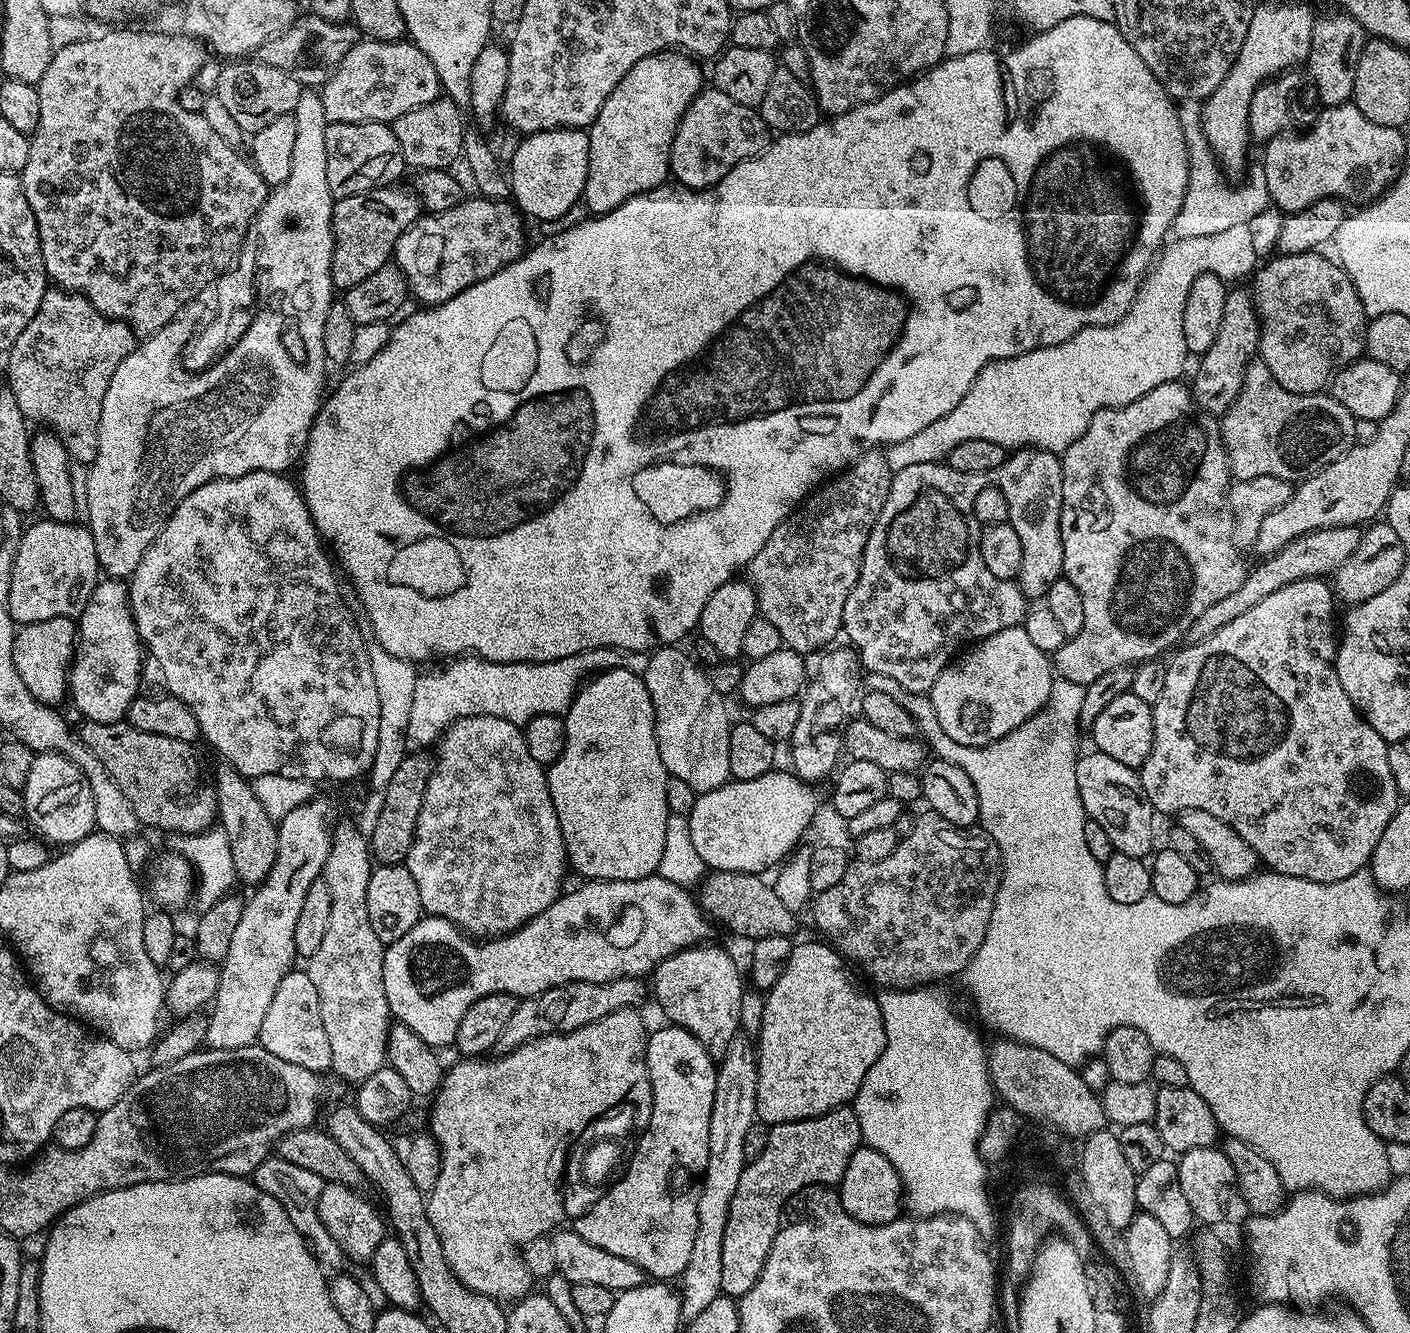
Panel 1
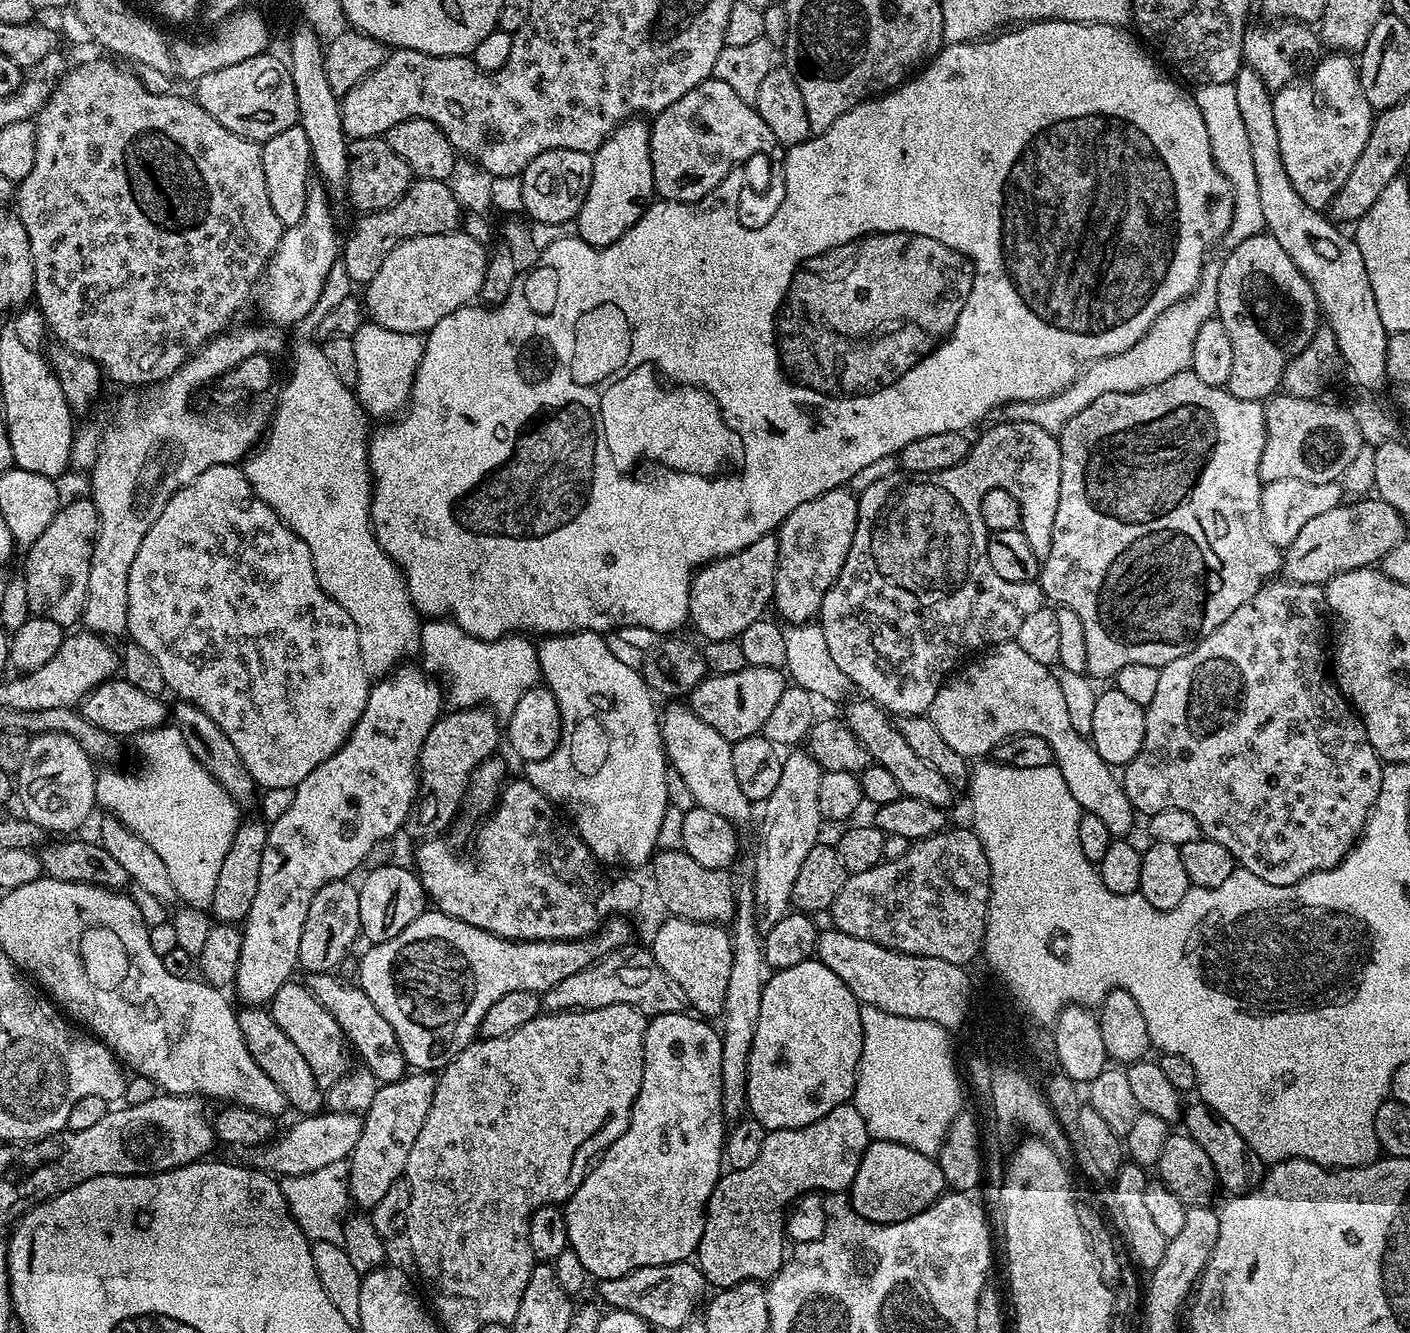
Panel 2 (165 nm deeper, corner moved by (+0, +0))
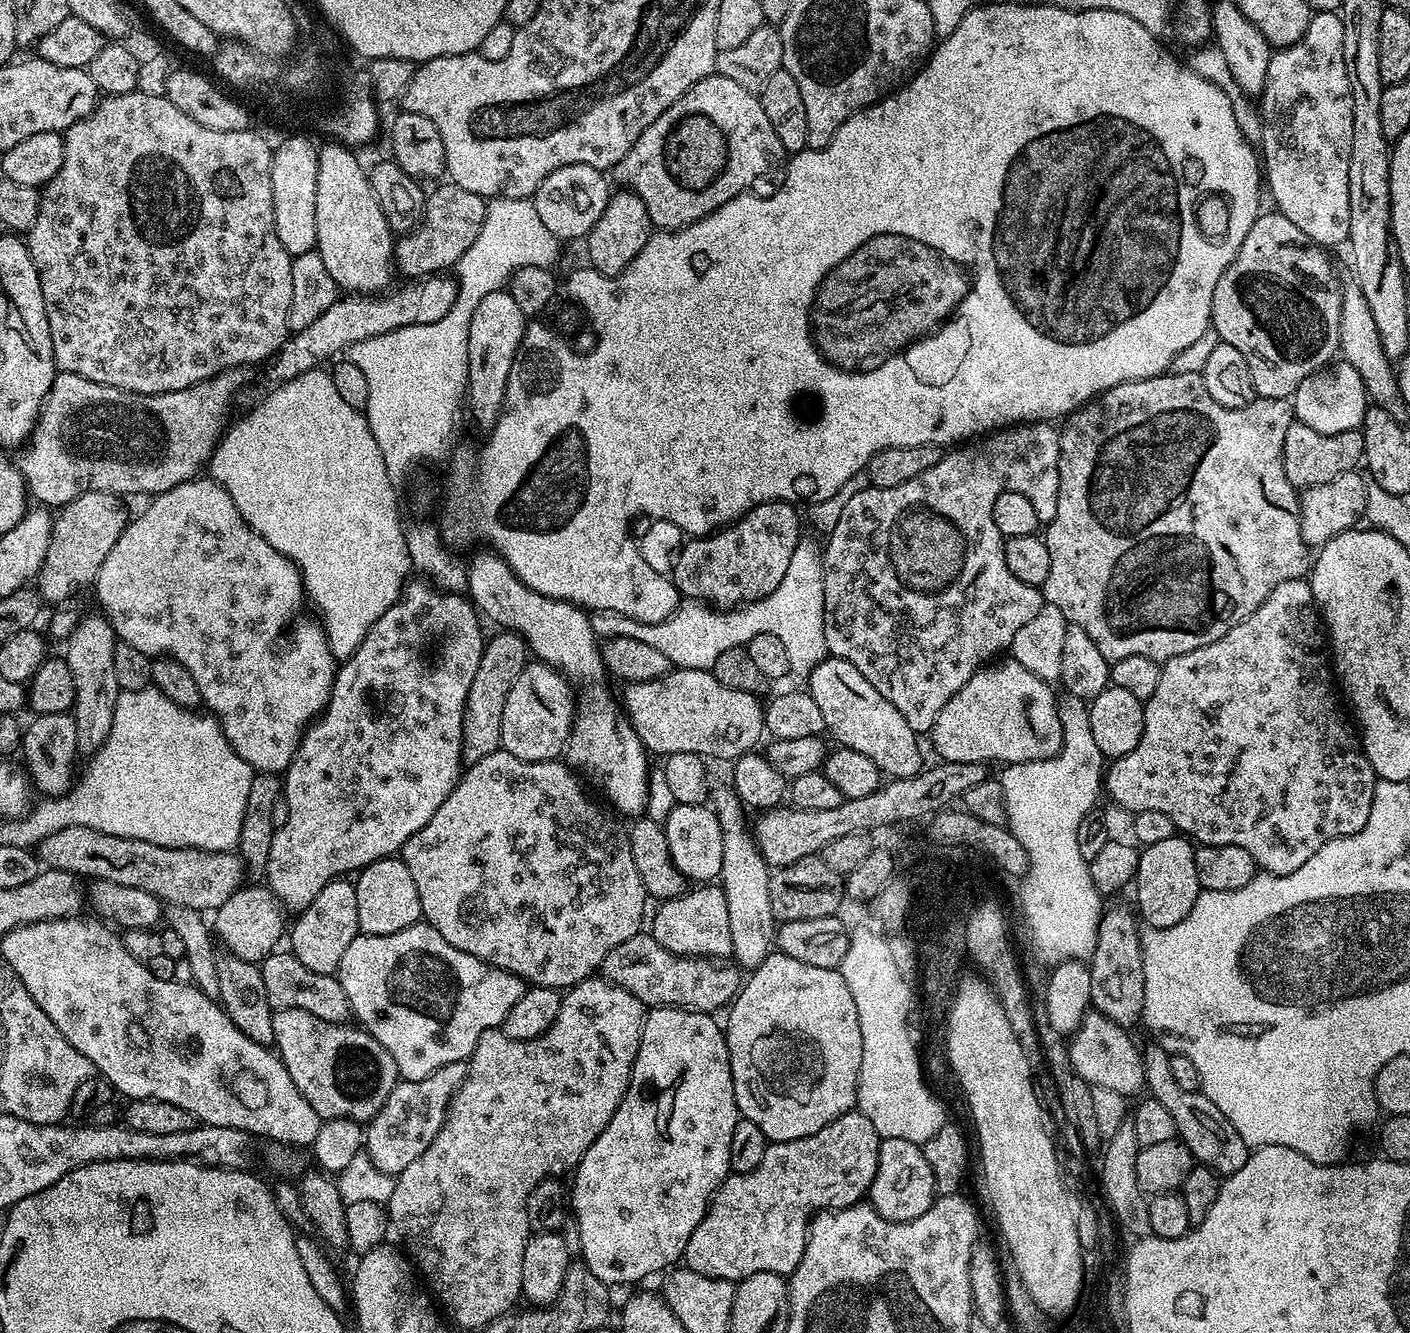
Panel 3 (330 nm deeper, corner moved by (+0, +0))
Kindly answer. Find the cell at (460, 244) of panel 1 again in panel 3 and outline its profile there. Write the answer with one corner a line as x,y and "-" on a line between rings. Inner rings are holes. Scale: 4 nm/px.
433,274
405,284
408,285
397,292
388,290
380,295
341,295
334,306
326,310
326,314
318,314
318,318
314,318
314,322
310,322
310,326
302,331
292,332
287,342
271,357
267,365
269,385
285,384
298,378
298,374
309,372
311,368
320,368
320,360
331,361
347,353
354,342
362,342
368,336
386,334
390,330
398,330
411,324
438,322
438,318
445,316
456,301
457,281
451,275

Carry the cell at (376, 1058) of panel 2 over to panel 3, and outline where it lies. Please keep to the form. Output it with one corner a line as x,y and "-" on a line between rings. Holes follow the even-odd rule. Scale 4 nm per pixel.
277,950
260,964
262,982
266,982
266,994
270,997
273,1010
306,1010
306,1014
314,1014
314,1018
322,1018
335,1024
345,1023
349,1019
350,1009
346,990
342,990
339,979
332,974
318,974
302,966
298,958
288,950

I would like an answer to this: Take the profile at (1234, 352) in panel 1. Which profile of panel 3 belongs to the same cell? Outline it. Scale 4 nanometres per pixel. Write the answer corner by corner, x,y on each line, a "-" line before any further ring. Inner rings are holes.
1264,210
1250,226
1234,262
1214,286
1211,327
1223,343
1234,346
1246,358
1257,397
1291,397
1303,379
1337,355
1342,284
1336,281
1327,255
1290,218

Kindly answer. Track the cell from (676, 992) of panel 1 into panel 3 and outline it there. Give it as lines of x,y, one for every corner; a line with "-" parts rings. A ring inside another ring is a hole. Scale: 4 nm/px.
704,882
689,887
681,896
665,900
657,908
660,909
650,916
650,935
666,950
676,956
731,957
730,914
726,907
726,894
719,883

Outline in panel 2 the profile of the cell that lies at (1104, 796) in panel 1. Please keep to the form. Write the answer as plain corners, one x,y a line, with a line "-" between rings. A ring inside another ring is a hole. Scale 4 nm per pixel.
1014,642
995,645
973,660
976,660
973,664
965,663
964,669
961,667
955,674
949,675
938,694
934,694
934,702
926,714
932,719
934,726
938,726
938,734
942,734
943,740
952,749
958,750
958,754
969,758
984,758
998,742
1002,742
1007,736
1015,736
1017,732
1044,738
1055,756
1055,767
1060,769
1062,778
1066,778
1066,786
1070,794
1074,794
1081,810
1096,815
1106,825
1106,830
1110,830
1112,837
1127,837
1132,823
1138,819
1137,813
1130,798
1126,798
1121,777
1112,773
1115,772
1113,765
1107,764
1092,745
1091,739
1084,737
1083,740
1079,730
1072,725
1072,712
1068,709
1070,696
1060,684
1059,675
1055,671
1052,673
1053,669
1049,665
1030,658
1030,654
1026,654
1026,650
1022,650
1022,646

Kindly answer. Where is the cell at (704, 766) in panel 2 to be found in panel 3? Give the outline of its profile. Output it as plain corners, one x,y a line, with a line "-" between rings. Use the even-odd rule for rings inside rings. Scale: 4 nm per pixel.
724,786
711,793
710,807
722,826
724,849
722,850
722,870
719,879
726,894
726,907
730,914
731,959
741,969
751,970
773,951
778,921
770,910
770,866
762,858
747,820
743,802
736,797
731,787

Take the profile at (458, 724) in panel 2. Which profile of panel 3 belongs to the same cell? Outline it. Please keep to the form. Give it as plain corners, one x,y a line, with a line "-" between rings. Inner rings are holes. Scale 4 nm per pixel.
507,630
497,633
497,636
487,637
482,662
478,662
478,670
474,670
474,682
470,682
470,694
466,698
462,722
462,760
465,765
472,764
478,758
486,758
486,754
500,748
502,710
506,707
506,694
510,694
510,686
518,682
518,674
522,674
522,670
530,662
528,643
520,635

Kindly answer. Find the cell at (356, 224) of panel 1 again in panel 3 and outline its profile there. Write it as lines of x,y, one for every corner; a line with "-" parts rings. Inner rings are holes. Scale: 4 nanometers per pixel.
444,182
441,188
427,193
424,202
424,215
420,223
411,232
403,233
394,244
394,268
404,278
423,278
433,274
444,274
455,269
456,264
470,250
474,238
482,230
484,221
485,197
474,194
470,190
462,190
462,186

